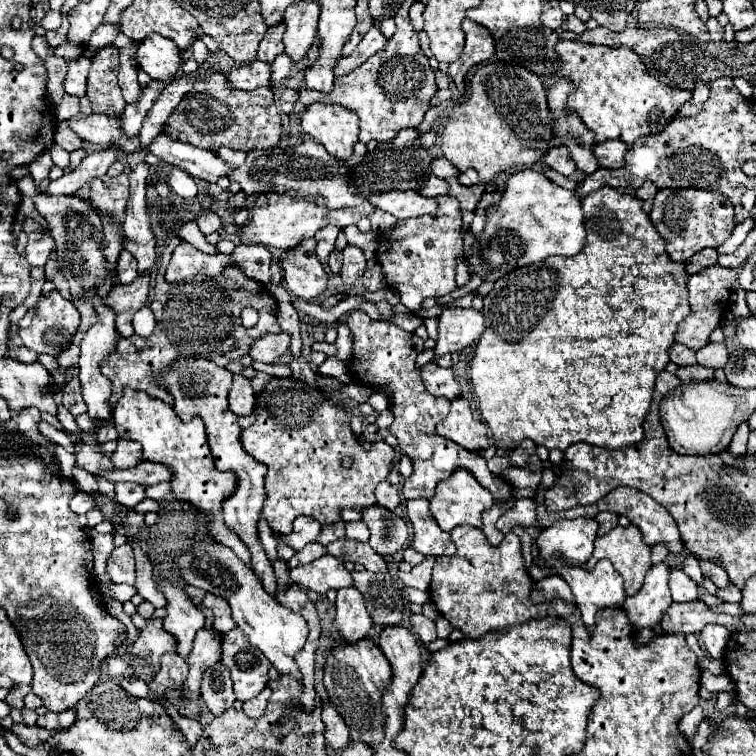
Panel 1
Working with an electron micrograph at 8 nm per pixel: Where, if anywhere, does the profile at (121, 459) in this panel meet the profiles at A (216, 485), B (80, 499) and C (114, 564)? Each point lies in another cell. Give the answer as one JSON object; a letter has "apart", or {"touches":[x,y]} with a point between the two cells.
{"A":{"touches":[135,441]},"B":"apart","C":"apart"}

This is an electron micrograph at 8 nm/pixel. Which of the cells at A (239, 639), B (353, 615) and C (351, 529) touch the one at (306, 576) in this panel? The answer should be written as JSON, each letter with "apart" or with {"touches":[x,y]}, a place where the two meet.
{"A":"apart","B":{"touches":[346,587]},"C":"apart"}

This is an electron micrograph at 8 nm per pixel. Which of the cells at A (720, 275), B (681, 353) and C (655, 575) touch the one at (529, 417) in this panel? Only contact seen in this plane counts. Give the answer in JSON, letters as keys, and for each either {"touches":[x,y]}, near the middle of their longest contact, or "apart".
{"A":{"touches":[689,308]},"B":{"touches":[669,350]},"C":"apart"}

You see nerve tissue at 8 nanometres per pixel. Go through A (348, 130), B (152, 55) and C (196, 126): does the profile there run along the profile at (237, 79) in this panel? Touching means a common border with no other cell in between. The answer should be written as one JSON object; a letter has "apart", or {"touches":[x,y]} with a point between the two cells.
{"A":"apart","B":"apart","C":{"touches":[242,89]}}

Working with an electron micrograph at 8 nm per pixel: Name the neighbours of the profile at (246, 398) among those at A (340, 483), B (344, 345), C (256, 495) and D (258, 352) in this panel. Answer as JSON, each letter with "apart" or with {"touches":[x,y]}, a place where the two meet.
{"A":{"touches":[255,403]},"B":"apart","C":{"touches":[228,397]},"D":"apart"}

